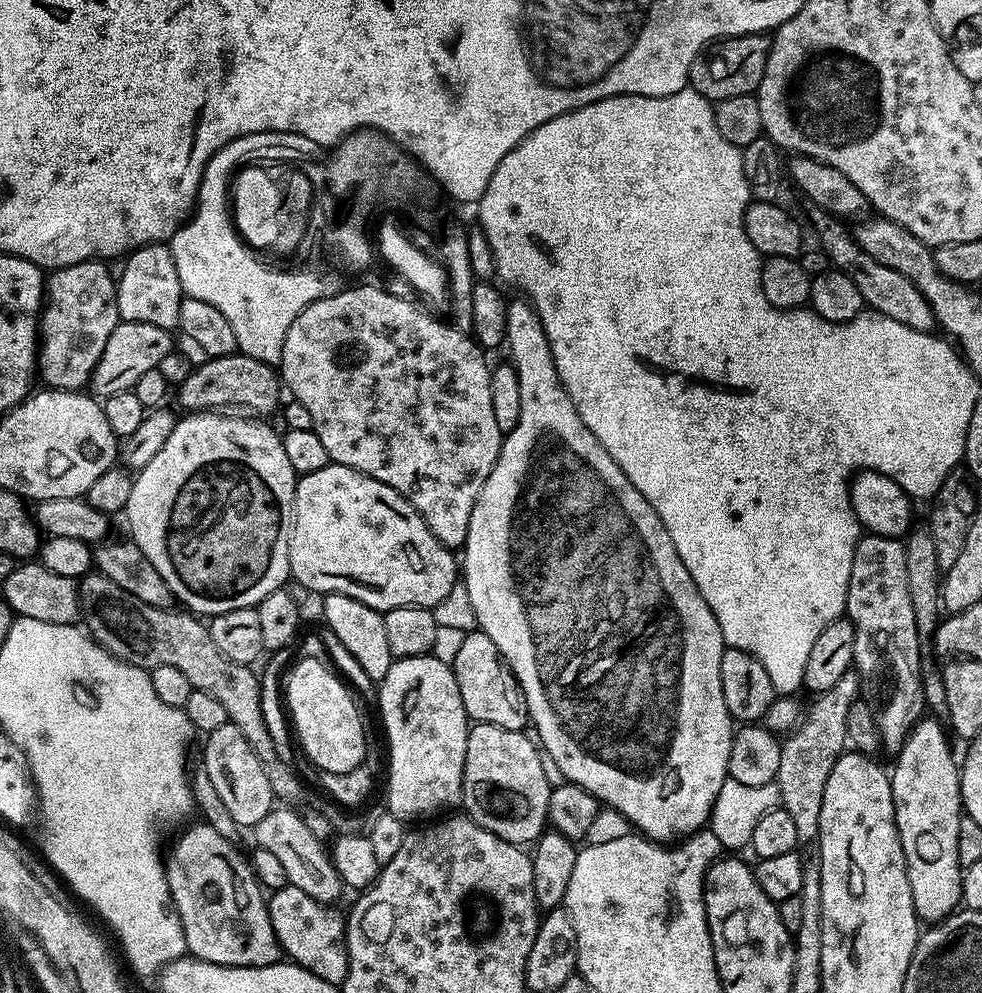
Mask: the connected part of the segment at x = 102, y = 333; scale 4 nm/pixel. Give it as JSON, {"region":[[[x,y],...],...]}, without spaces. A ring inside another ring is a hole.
{"region":[[[97,258],[87,260],[86,262],[78,262],[74,266],[66,266],[65,268],[57,268],[47,277],[46,280],[46,299],[42,305],[42,311],[38,317],[38,376],[44,379],[49,389],[52,390],[80,390],[85,387],[92,379],[92,371],[94,366],[98,366],[98,358],[102,358],[102,350],[106,350],[106,342],[110,342],[110,334],[114,334],[114,330],[122,323],[120,319],[120,311],[118,310],[118,294],[116,286],[118,283],[114,272],[107,268],[103,259]]]}

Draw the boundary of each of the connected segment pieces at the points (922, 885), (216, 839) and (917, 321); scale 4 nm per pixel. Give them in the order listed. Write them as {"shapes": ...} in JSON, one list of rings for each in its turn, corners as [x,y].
{"shapes":[[[[921,718],[912,726],[895,757],[896,769],[890,772],[892,801],[896,811],[896,829],[906,858],[906,874],[910,878],[910,894],[914,898],[916,915],[924,922],[939,922],[957,911],[964,894],[965,869],[959,862],[959,824],[962,817],[960,798],[960,768],[948,745],[949,733],[936,720]]],[[[197,822],[193,828],[188,828],[180,836],[180,844],[176,844],[172,848],[172,853],[166,856],[166,871],[168,873],[168,885],[170,886],[170,894],[172,901],[176,907],[178,918],[182,922],[182,930],[186,938],[186,949],[197,960],[205,960],[206,962],[214,962],[222,966],[230,966],[231,968],[261,968],[262,966],[270,966],[271,964],[279,964],[282,960],[280,951],[280,943],[274,934],[274,926],[270,926],[270,914],[268,913],[268,905],[265,897],[260,897],[262,893],[262,885],[257,880],[256,875],[252,872],[252,865],[242,853],[236,849],[237,845],[231,840],[222,838],[222,834],[218,834],[218,830],[211,828],[209,824]]],[[[832,222],[828,229],[820,236],[819,247],[824,250],[839,271],[847,272],[854,278],[858,290],[862,294],[865,305],[871,311],[881,312],[906,326],[923,332],[932,332],[937,327],[937,316],[930,302],[926,300],[922,290],[910,280],[890,266],[882,266],[866,250],[862,250],[856,243],[856,237],[851,231],[843,228],[843,223]]]]}

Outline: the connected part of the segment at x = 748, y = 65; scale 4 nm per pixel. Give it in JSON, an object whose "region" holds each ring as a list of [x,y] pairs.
{"region":[[[764,34],[729,36],[715,41],[692,64],[691,87],[703,92],[713,102],[755,93],[766,70],[769,47],[769,37]]]}

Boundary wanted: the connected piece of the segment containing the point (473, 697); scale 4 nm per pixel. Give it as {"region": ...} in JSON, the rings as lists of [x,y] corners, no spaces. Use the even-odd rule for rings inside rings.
{"region":[[[473,630],[465,635],[458,646],[457,657],[450,665],[458,690],[462,694],[462,706],[469,721],[493,724],[506,730],[524,732],[529,727],[528,707],[522,694],[522,686],[516,681],[512,667],[504,661],[504,655],[485,632]]]}

